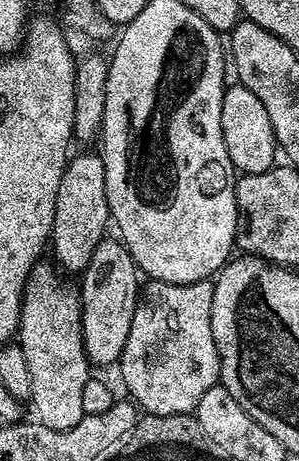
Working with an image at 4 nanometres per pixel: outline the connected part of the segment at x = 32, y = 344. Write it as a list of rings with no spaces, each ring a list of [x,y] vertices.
[[[48,263],[36,265],[23,287],[17,344],[24,351],[32,377],[29,405],[35,410],[34,418],[54,431],[68,431],[83,420],[81,396],[89,377],[89,364],[83,344],[78,290],[71,288],[62,279],[64,276]]]

